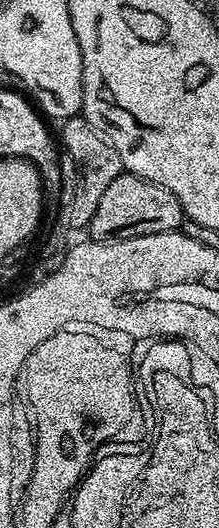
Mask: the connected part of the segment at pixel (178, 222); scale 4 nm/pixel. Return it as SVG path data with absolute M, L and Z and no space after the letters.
M123 171L108 185L107 191L103 191L99 207L95 207L95 215L91 215L87 233L92 240L108 243L143 235L171 233L180 230L182 225L181 204L179 199L175 199L175 195L171 195L169 189Z

